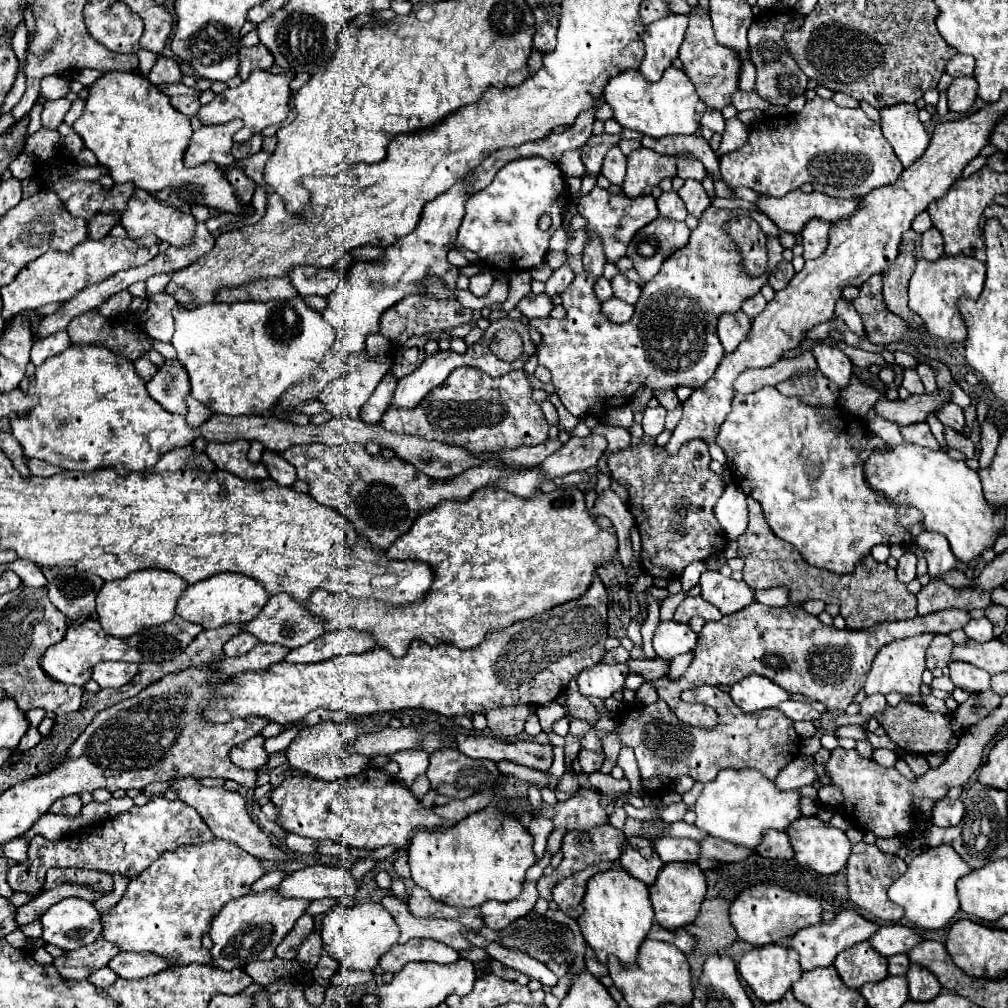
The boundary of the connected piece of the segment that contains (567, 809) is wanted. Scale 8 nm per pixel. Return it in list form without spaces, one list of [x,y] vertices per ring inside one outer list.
[[[579,788],[575,796],[567,802],[559,802],[557,806],[543,806],[541,816],[551,818],[555,828],[563,826],[567,830],[575,828],[591,828],[597,824],[607,824],[607,812],[599,804],[599,792],[593,788]]]

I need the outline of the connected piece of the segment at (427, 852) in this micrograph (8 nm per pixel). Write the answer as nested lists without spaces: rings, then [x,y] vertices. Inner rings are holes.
[[[513,802],[489,804],[447,830],[419,830],[409,844],[413,882],[425,888],[435,900],[457,908],[475,908],[487,900],[507,902],[517,898],[525,870],[535,862],[533,836],[521,824]]]

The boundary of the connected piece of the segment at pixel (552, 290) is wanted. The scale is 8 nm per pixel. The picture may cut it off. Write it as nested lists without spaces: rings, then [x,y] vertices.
[[[563,264],[563,266],[561,266],[559,270],[555,270],[553,276],[545,282],[545,286],[547,286],[545,294],[553,298],[553,296],[557,296],[559,292],[565,292],[571,282],[573,282],[573,272],[569,270],[567,264]]]

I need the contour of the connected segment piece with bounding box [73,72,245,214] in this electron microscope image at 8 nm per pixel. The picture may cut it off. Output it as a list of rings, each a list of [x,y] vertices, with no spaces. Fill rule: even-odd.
[[[107,72],[103,78],[99,78],[89,92],[89,98],[85,102],[83,116],[73,124],[75,132],[83,138],[85,146],[97,156],[99,164],[109,170],[109,176],[115,184],[135,184],[137,188],[149,192],[151,196],[157,196],[157,192],[171,188],[181,200],[197,206],[209,206],[219,212],[229,214],[245,214],[245,204],[237,198],[235,188],[225,178],[225,172],[213,162],[207,162],[194,168],[183,166],[183,152],[189,144],[189,138],[193,134],[191,122],[187,116],[181,116],[171,104],[169,98],[163,96],[145,76],[137,72]],[[189,186],[199,186],[197,190],[189,190]]]

